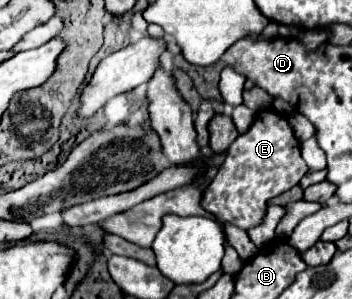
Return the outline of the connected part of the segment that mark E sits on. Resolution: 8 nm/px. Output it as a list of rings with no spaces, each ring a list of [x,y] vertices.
[[[262,110],[250,130],[240,134],[226,150],[226,158],[220,164],[218,174],[204,190],[202,208],[218,220],[226,220],[248,230],[262,222],[268,200],[296,186],[306,172],[308,166],[300,156],[300,142],[296,140],[288,118],[274,110]]]

